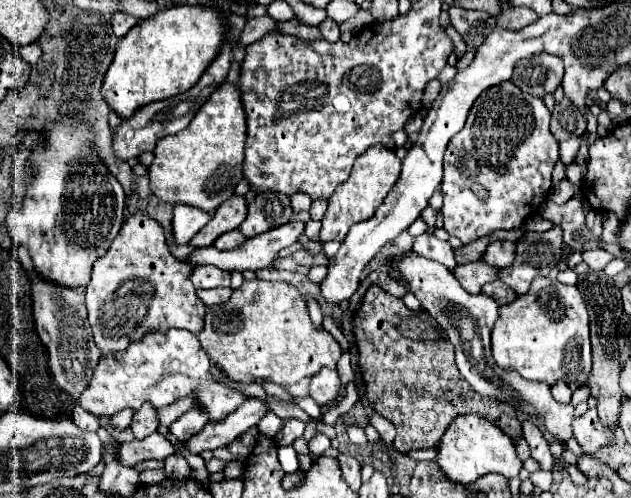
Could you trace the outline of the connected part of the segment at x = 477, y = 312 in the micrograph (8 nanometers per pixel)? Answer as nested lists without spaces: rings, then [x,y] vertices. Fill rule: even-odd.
[[[412,250],[398,254],[398,258],[398,262],[390,262],[390,270],[396,270],[400,274],[398,280],[408,282],[408,292],[414,294],[420,300],[422,308],[432,314],[432,318],[436,318],[442,330],[446,330],[450,342],[454,344],[456,366],[464,380],[468,380],[478,394],[508,402],[518,408],[518,418],[522,422],[534,422],[544,434],[548,434],[548,438],[568,442],[572,438],[570,424],[574,420],[574,406],[556,402],[546,382],[532,382],[520,378],[520,374],[516,372],[506,372],[494,366],[494,358],[490,354],[490,330],[500,316],[498,304],[484,294],[472,296],[464,292],[456,276],[446,266],[440,266],[438,262],[432,262],[428,258],[420,258]]]

